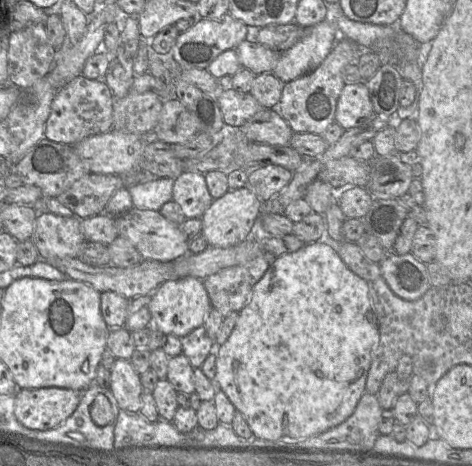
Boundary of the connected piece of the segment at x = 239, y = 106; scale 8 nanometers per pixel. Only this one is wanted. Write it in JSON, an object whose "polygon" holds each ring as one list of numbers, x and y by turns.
{"polygon":[[224,89,217,103,222,112,226,131,229,128,239,128,262,109,270,109,263,108,250,93,237,92,233,89]]}

